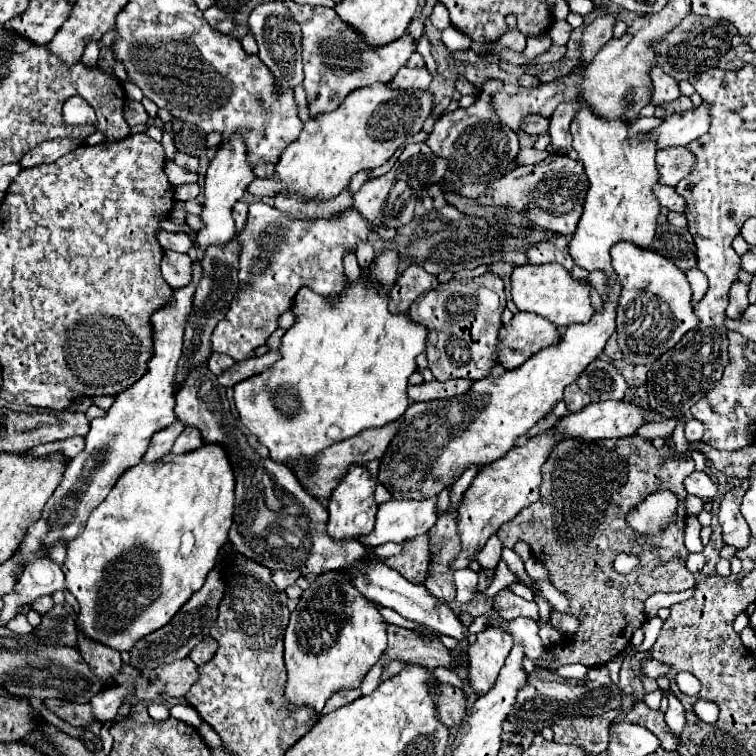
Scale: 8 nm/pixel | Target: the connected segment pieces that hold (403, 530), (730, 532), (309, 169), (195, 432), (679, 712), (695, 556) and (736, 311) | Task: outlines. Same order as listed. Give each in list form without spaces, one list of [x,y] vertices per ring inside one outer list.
[[[434,496],[426,500],[388,500],[380,504],[374,530],[360,542],[364,546],[380,546],[426,534],[438,520],[436,502],[438,498]]]
[[[734,486],[730,492],[726,492],[722,496],[722,504],[718,510],[718,522],[722,526],[724,542],[734,546],[736,550],[748,546],[748,542],[750,542],[750,528],[740,512],[744,492],[746,490],[742,486]]]
[[[374,84],[358,88],[356,92],[350,92],[346,100],[340,104],[340,108],[336,108],[334,112],[322,112],[306,120],[296,142],[292,142],[280,156],[280,164],[276,164],[274,178],[270,180],[256,178],[248,186],[248,192],[254,196],[276,196],[282,190],[296,190],[316,200],[332,198],[350,184],[354,174],[366,168],[382,166],[398,150],[398,146],[406,144],[410,136],[420,132],[424,120],[432,114],[432,108],[434,108],[434,94],[430,90],[396,90],[390,88],[390,84]]]
[[[188,426],[188,428],[184,428],[184,432],[176,440],[176,444],[172,446],[172,452],[176,452],[176,454],[190,452],[192,448],[200,448],[202,444],[204,444],[202,432],[198,428],[194,428],[194,426]]]
[[[668,690],[666,696],[668,696],[668,702],[670,702],[670,706],[666,710],[666,722],[672,726],[672,732],[678,736],[684,728],[684,722],[686,722],[686,710],[672,690]]]
[[[689,553],[686,567],[690,572],[696,573],[702,570],[705,564],[705,557],[702,553]]]
[[[736,282],[732,288],[730,288],[730,304],[726,308],[726,316],[730,320],[736,320],[742,316],[742,312],[748,308],[748,286],[742,284],[742,282]]]

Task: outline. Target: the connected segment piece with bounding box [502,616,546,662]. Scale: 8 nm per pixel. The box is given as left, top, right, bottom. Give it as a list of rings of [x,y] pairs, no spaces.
[[[518,616],[518,618],[512,620],[512,622],[504,622],[502,628],[504,628],[506,632],[512,634],[514,644],[516,644],[516,642],[522,642],[522,644],[526,646],[528,658],[530,658],[532,662],[540,662],[540,658],[544,656],[546,648],[544,648],[544,644],[542,644],[540,636],[538,636],[540,626],[538,626],[536,620],[532,620],[532,618],[524,618],[524,616]]]

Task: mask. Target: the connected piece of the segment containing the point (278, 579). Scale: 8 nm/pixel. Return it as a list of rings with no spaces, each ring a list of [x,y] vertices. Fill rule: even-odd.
[[[272,570],[272,582],[276,584],[276,588],[280,590],[280,592],[284,592],[290,584],[294,584],[296,582],[296,578],[298,578],[300,574],[298,572],[284,572],[284,570]]]

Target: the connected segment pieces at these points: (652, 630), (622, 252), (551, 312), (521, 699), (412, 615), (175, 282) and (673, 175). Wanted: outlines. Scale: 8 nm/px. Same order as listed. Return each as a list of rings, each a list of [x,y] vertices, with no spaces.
[[[659,617],[648,619],[642,626],[645,636],[643,643],[639,647],[630,647],[630,652],[628,654],[632,656],[638,651],[650,651],[660,634],[663,624],[664,622]]]
[[[618,242],[610,250],[614,272],[622,284],[618,298],[618,346],[624,360],[632,364],[652,364],[664,352],[674,348],[678,340],[692,328],[698,320],[692,312],[692,290],[686,274],[672,264],[672,260],[660,256],[654,250],[638,248],[632,242]]]
[[[524,264],[514,268],[510,280],[512,280],[512,300],[520,310],[540,314],[558,326],[588,322],[594,314],[590,302],[590,288],[592,288],[590,282],[574,280],[572,274],[560,264],[542,264],[542,266]]]
[[[606,666],[588,668],[584,680],[562,678],[546,670],[538,670],[536,674],[528,676],[526,688],[518,692],[516,708],[512,716],[508,716],[508,720],[514,724],[524,724],[524,728],[532,728],[534,732],[540,732],[548,728],[548,722],[556,722],[566,716],[598,716],[616,708],[620,708],[620,690],[610,680]]]
[[[382,562],[372,564],[372,572],[368,576],[356,576],[356,586],[360,588],[360,592],[364,592],[364,596],[370,596],[370,600],[376,600],[378,604],[396,610],[400,616],[424,624],[432,630],[436,630],[438,634],[446,634],[458,640],[466,638],[468,628],[458,620],[458,616],[452,612],[452,608],[438,600],[432,592],[428,592],[428,588],[424,584],[410,584],[402,574],[398,574],[396,570],[384,566]]]
[[[164,250],[162,258],[162,274],[164,280],[170,284],[170,288],[180,288],[180,284],[188,284],[188,264],[190,256],[174,250]]]
[[[672,146],[658,150],[656,168],[660,172],[660,182],[668,186],[676,186],[682,178],[686,178],[696,166],[696,156],[688,150],[688,146]]]

